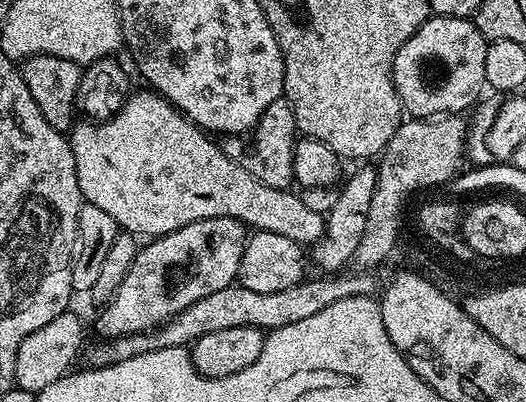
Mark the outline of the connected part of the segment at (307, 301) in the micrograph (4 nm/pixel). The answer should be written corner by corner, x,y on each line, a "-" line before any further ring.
358,270
352,273
353,275
347,274
337,273
332,277
319,277
323,279
307,277
302,283
289,285
289,289
285,289
281,293
253,293
253,289
245,289
238,285
217,289
217,293
211,293
209,297
195,301
193,305
189,305
189,309
177,313
169,322
162,323
154,331
138,331
132,335
122,335
116,339
98,341
99,343
93,344
92,347
90,344
86,348
85,359
87,355
88,364
91,367
108,367
114,363
129,361
129,357
137,357
141,353
149,353
153,349
190,348
191,344
196,343
201,337
205,337
205,333
218,333
221,329
237,329
241,325
249,325
250,327
258,327
264,332
276,331
285,325
294,325
297,321
305,321
305,317
313,317
313,313
321,313
321,309
325,309
325,305
333,305
333,301
345,301
345,297
361,297
362,295
375,297
380,294
381,285
379,287
378,274

